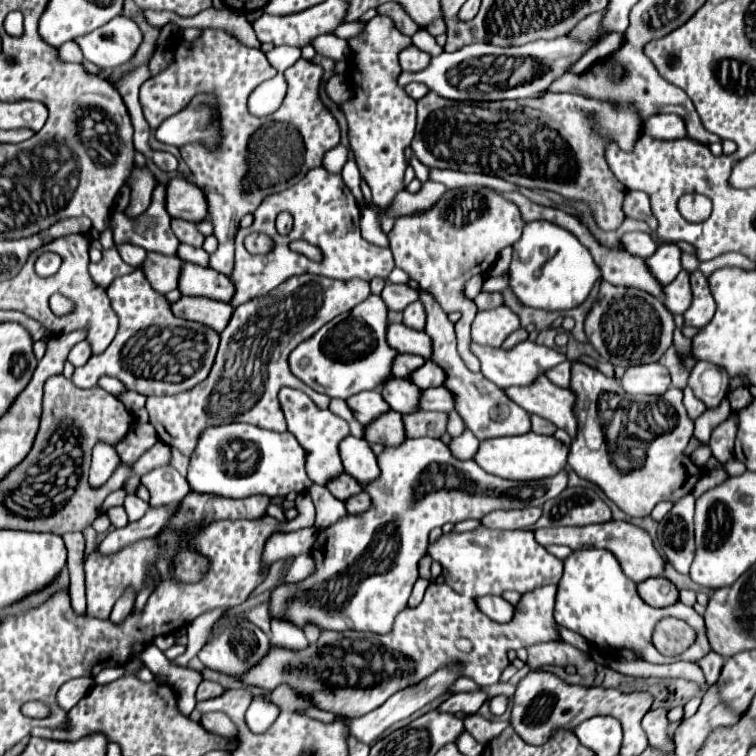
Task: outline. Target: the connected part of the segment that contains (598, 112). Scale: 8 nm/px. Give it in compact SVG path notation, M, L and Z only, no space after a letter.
M428 93L418 101L418 125L410 147L426 167L494 175L526 189L548 189L560 193L570 201L584 201L588 203L596 225L604 231L614 231L626 219L622 209L626 187L612 175L604 159L604 139L600 139L590 129L594 127L594 121L588 121L582 113L594 113L594 121L602 123L608 129L608 133L604 133L604 139L614 139L624 151L632 151L642 135L642 117L636 111L634 103L600 101L578 93L544 93L536 99L506 99L482 103L452 101L436 93Z

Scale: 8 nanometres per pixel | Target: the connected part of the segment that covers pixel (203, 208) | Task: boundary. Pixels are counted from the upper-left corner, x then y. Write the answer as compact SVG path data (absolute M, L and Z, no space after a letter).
M174 177L166 185L166 209L172 217L200 223L208 215L208 201L192 181Z

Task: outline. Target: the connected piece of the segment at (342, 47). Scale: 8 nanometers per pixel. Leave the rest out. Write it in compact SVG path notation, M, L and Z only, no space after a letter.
M336 35L318 37L318 41L314 41L312 47L314 47L320 55L330 57L330 59L334 59L334 61L348 61L348 57L350 57L348 41L336 37Z

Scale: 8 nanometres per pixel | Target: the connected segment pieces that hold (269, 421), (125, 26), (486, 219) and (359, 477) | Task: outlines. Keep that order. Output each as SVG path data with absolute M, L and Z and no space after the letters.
M298 275L278 285L278 289L270 291L266 297L238 305L226 331L220 333L220 347L210 375L186 393L146 399L146 411L150 415L150 423L156 427L158 439L190 457L198 445L200 433L208 427L242 421L282 433L284 413L278 403L280 387L300 389L320 409L328 409L330 397L316 393L290 373L288 353L298 343L312 337L330 319L350 311L368 295L370 285L362 279L338 281L320 275Z
M114 17L96 31L76 37L84 59L102 67L114 69L126 65L142 45L142 31L130 17Z
M468 185L448 189L442 199L426 211L396 217L394 229L388 233L396 267L406 269L410 281L416 281L420 289L434 293L444 311L462 313L462 322L455 324L457 350L466 367L474 373L480 371L480 361L470 351L470 331L478 307L470 297L466 297L464 285L468 279L486 273L498 259L498 253L506 245L518 241L522 227L524 221L516 203L502 197L496 189Z
M346 437L346 441L342 441L340 445L340 457L342 457L344 471L350 473L362 487L378 479L380 467L378 467L376 455L372 453L368 441Z

